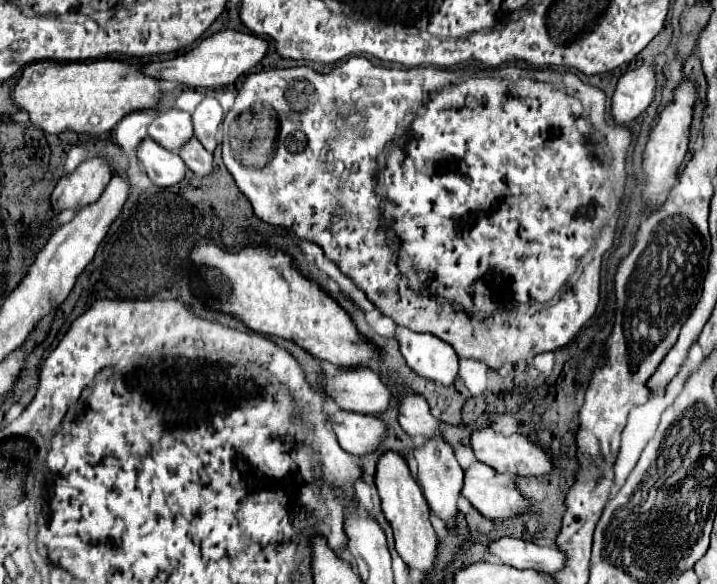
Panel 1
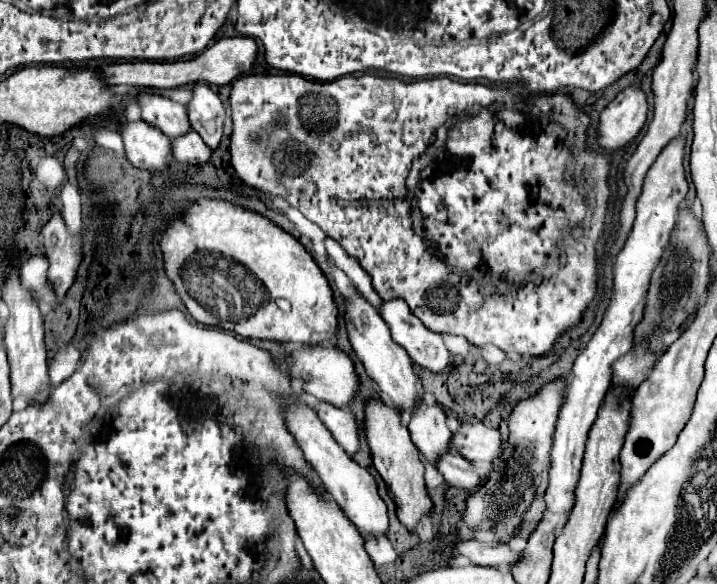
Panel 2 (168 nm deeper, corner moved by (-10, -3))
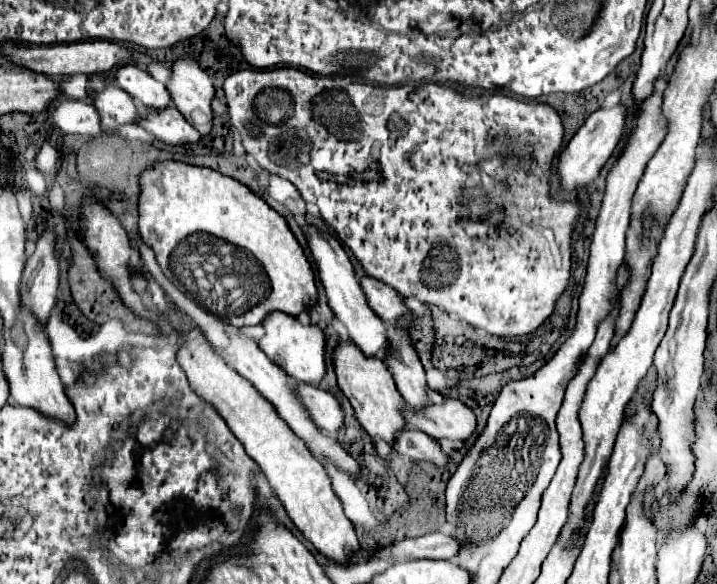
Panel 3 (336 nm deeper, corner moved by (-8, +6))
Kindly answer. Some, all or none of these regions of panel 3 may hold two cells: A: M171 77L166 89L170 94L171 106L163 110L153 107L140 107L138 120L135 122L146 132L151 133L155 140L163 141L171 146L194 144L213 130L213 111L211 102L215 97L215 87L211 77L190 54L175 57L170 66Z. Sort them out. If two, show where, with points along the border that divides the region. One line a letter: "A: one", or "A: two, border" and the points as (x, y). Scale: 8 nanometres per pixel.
A: two, border (172, 102), (186, 119), (200, 136)

